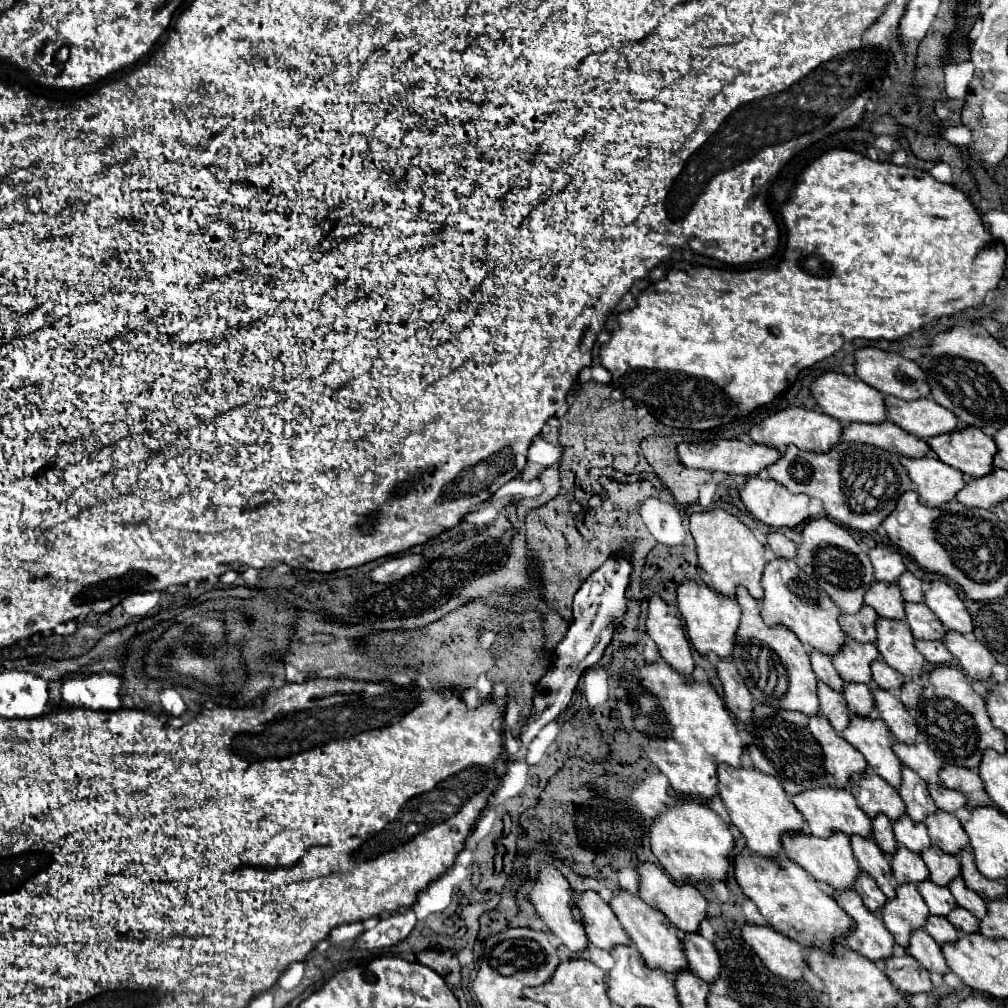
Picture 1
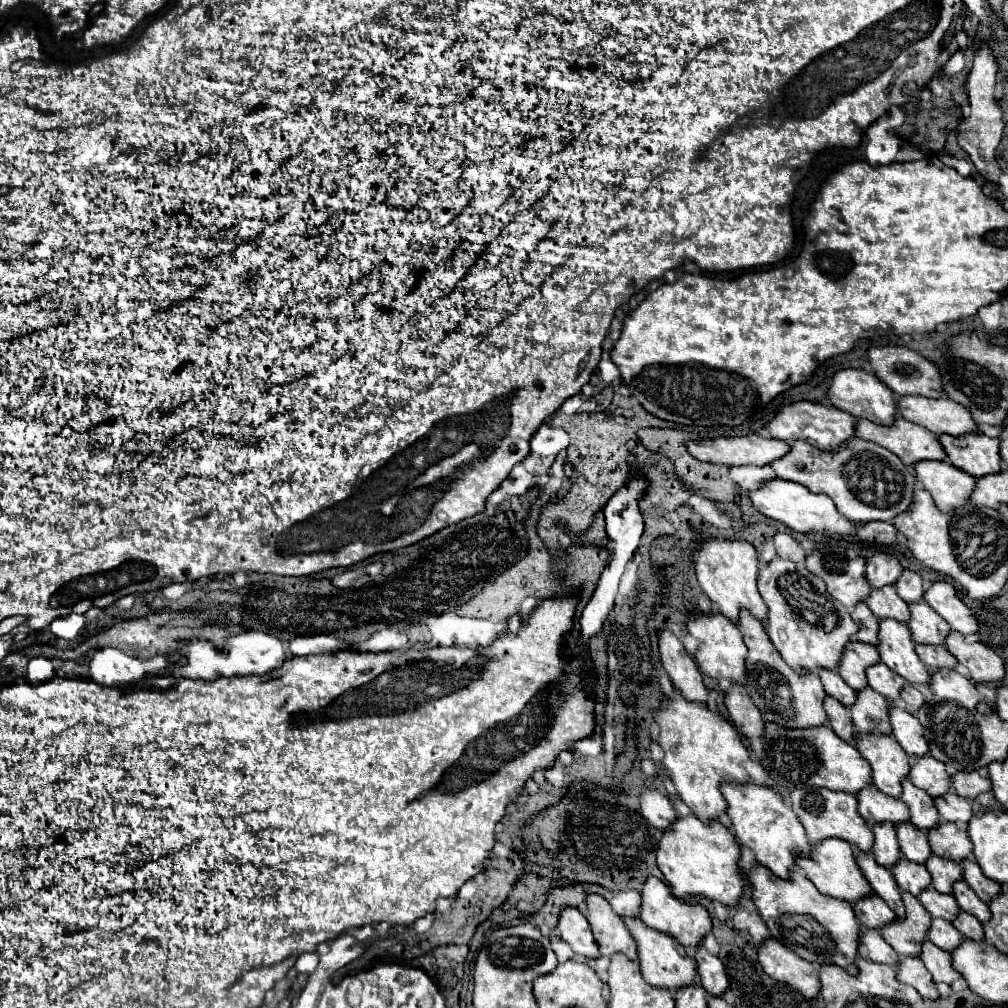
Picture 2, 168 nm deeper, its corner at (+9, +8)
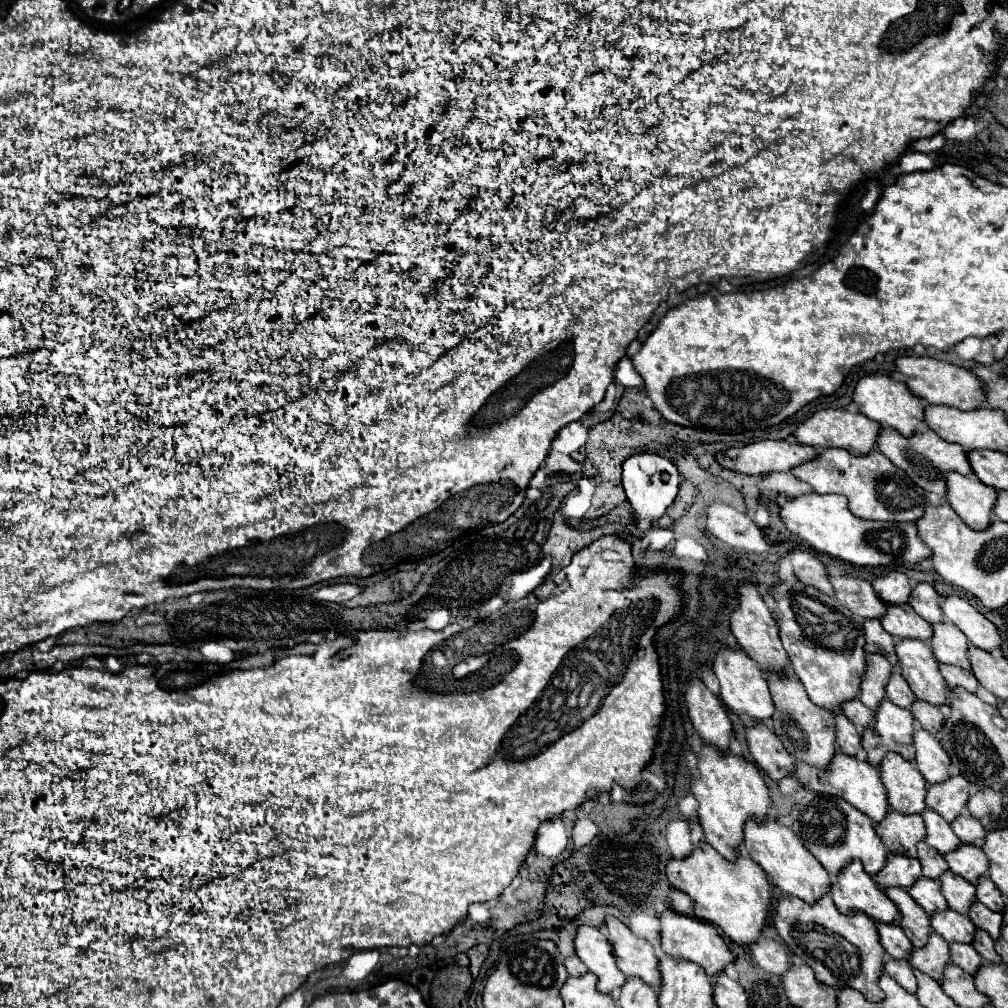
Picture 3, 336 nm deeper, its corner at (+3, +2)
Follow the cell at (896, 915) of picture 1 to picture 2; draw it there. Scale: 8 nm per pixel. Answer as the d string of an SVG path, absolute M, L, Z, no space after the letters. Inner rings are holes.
M903 892L903 904L905 918L895 918L893 922L889 922L889 926L883 926L879 932L897 954L917 956L921 950L921 942L927 938L931 916L921 906L921 902L909 892Z

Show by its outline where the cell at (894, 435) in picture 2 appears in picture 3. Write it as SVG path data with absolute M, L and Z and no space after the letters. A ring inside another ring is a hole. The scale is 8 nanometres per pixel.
M883 428L877 440L877 448L897 466L903 468L911 480L915 480L915 484L919 484L919 488L927 490L927 492L935 492L937 496L941 496L945 500L945 476L949 472L959 472L959 474L973 474L973 468L969 464L967 452L959 446L959 444L949 444L943 438L939 438L933 430L921 430L915 432L913 436L905 438L899 432L895 432L893 428Z

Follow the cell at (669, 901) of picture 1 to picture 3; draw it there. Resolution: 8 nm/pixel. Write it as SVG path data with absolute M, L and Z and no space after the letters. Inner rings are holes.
M665 910L663 914L659 914L661 918L661 950L677 960L687 960L687 962L695 962L699 966L703 966L703 970L707 972L709 978L717 978L717 974L721 974L725 970L727 964L733 962L733 954L729 952L725 940L719 936L719 932L715 930L715 926L711 922L701 922L697 918L687 918L683 914L677 914L673 910Z

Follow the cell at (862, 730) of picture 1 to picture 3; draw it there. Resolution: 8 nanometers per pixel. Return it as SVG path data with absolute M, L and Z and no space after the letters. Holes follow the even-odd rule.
M891 752L883 758L879 772L893 810L903 814L919 814L925 810L925 794L929 784L911 762Z

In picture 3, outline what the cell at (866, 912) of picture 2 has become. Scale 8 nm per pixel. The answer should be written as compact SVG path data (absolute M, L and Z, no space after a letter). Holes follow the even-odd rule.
M877 924L877 928L879 928L879 936L885 952L893 960L909 960L913 952L913 944L905 936L905 932L897 924Z

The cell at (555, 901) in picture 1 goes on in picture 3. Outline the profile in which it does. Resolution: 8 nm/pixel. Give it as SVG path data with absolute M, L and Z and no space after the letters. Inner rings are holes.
M581 926L575 938L575 950L581 962L599 978L597 988L603 994L611 994L625 984L625 974L617 968L611 944L601 930L593 926Z

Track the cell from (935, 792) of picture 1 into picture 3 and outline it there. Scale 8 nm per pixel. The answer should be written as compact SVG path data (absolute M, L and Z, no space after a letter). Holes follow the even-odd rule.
M959 816L953 824L951 824L953 832L959 836L959 840L963 844L977 844L985 838L985 828L981 826L981 822L973 816Z

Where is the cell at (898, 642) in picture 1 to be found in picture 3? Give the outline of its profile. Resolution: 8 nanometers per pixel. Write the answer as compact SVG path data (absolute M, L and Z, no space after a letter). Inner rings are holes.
M905 638L899 640L895 648L901 674L909 682L913 694L933 706L949 704L949 688L939 672L939 662L935 660L931 644Z

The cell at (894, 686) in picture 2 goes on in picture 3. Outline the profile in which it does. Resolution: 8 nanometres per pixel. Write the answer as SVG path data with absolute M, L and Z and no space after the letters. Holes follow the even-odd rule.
M901 672L891 674L891 680L887 684L887 698L901 708L909 708L915 702L915 694L911 688L907 688L907 680L903 680Z

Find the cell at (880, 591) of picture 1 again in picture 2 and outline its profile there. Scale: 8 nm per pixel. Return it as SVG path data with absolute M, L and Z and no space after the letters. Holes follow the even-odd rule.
M883 586L881 590L873 590L869 594L869 598L865 598L865 604L871 608L873 614L877 614L879 620L883 620L883 618L895 618L899 622L909 620L907 602L903 602L897 596L895 586Z

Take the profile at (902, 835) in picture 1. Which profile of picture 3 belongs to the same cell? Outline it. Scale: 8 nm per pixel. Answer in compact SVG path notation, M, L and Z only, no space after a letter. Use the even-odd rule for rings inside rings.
M919 842L919 844L917 844L917 850L919 850L919 856L917 856L917 858L919 858L921 866L923 866L923 876L925 876L925 878L937 880L943 872L949 870L945 858L943 858L939 852L935 852L935 848L927 846L925 842Z

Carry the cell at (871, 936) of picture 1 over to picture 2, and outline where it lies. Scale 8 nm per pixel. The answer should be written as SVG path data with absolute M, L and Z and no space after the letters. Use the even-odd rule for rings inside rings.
M861 926L861 936L859 936L859 956L871 962L889 964L889 966L895 966L899 962L899 956L883 940L883 936L877 930L865 930L863 926Z

